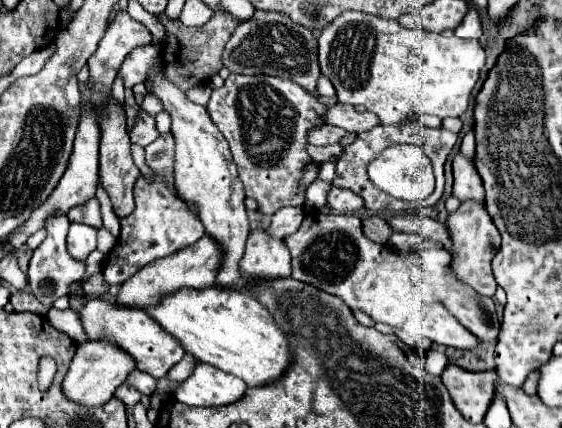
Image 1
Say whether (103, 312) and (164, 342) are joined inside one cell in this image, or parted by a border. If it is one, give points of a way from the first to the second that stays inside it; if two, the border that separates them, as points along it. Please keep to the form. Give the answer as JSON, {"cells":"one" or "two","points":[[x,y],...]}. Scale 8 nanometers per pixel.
{"cells":"one","points":[[130,335]]}

